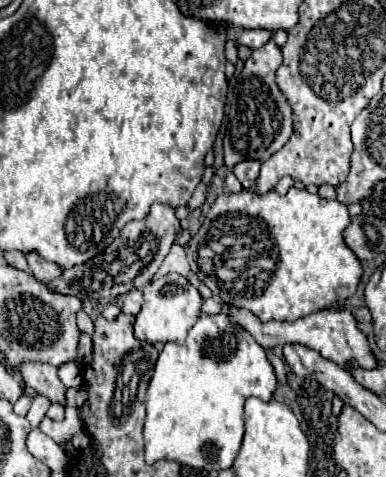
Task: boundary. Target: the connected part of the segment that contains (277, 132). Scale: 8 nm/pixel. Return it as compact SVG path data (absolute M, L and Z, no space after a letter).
M273 38L251 52L251 58L245 62L245 68L239 74L237 88L235 88L235 100L229 108L229 136L223 140L225 150L225 164L233 168L239 160L267 160L271 154L275 154L279 148L283 148L293 132L291 128L291 106L287 100L283 100L283 94L279 92L275 84L275 70L281 64L281 48L273 42Z

